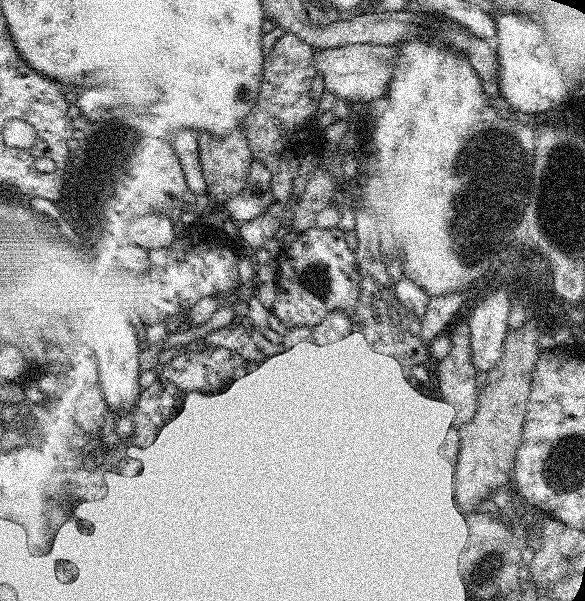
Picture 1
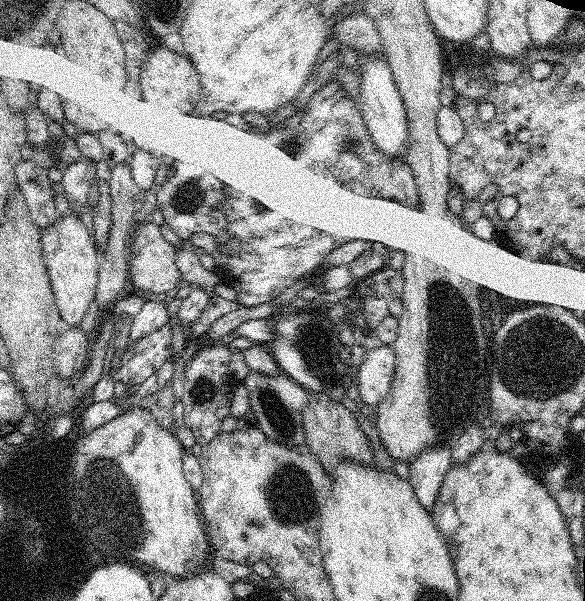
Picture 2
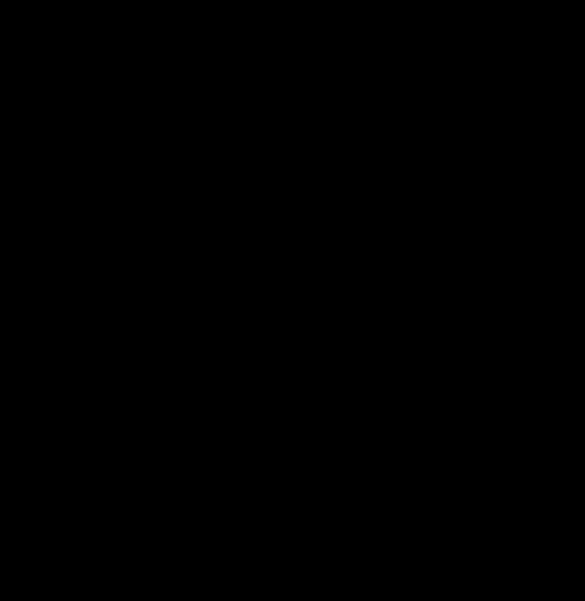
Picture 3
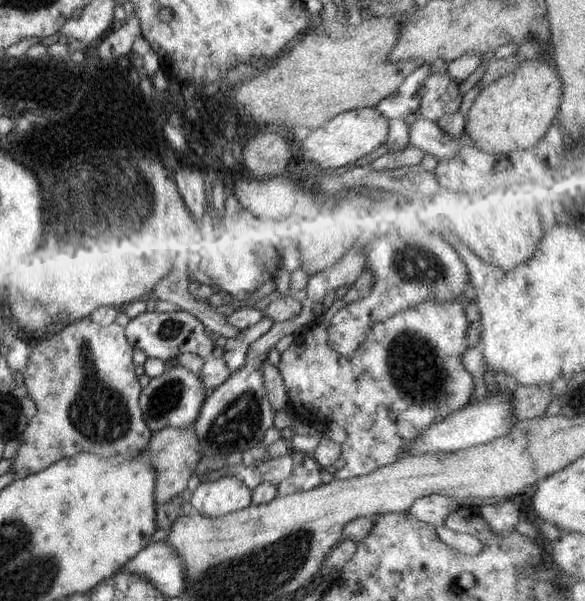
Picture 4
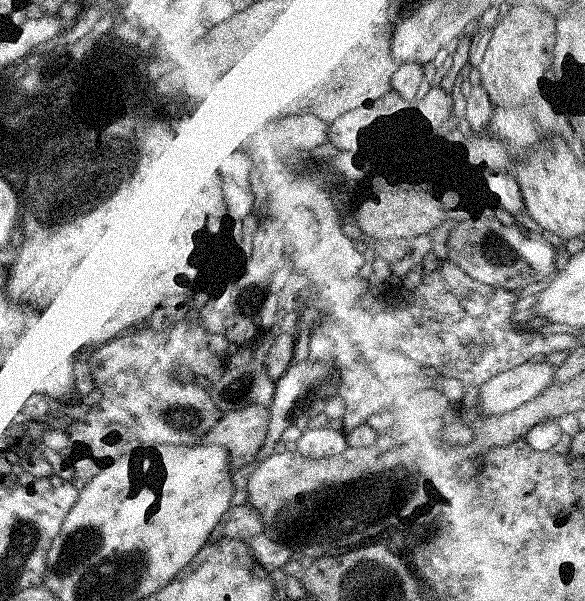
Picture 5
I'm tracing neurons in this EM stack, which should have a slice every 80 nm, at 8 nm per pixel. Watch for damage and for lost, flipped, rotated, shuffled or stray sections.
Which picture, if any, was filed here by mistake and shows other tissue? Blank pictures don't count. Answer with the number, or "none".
none

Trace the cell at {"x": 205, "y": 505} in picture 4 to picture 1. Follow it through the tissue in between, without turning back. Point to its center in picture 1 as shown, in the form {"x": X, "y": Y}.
{"x": 152, "y": 228}

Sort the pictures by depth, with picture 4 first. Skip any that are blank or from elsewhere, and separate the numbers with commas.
4, 2, 5, 1

